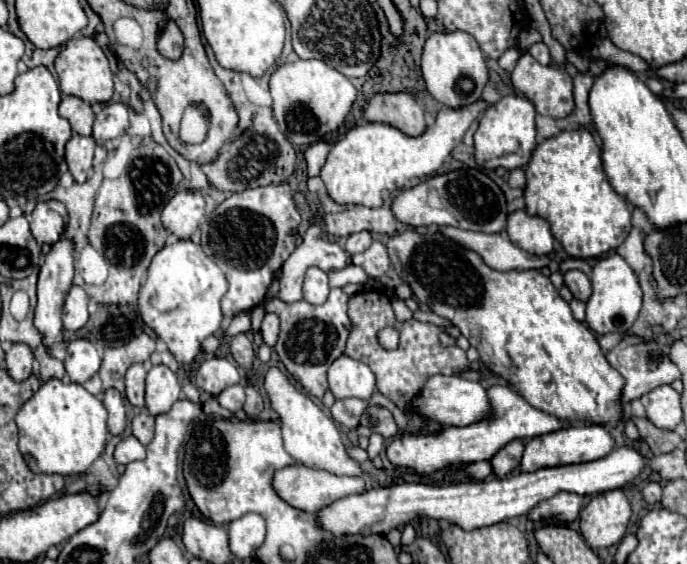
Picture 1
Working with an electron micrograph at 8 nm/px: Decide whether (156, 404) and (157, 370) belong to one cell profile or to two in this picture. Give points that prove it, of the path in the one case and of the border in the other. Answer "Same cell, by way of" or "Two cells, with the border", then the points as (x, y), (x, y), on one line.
Same cell, by way of (161, 387)

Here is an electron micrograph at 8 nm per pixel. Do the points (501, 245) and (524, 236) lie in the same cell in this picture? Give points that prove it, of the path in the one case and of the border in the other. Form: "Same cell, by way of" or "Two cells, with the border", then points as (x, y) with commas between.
Two cells, with the border (505, 232), (510, 241), (514, 245), (520, 246), (520, 249), (524, 249), (528, 253), (539, 254), (539, 256), (549, 256)

